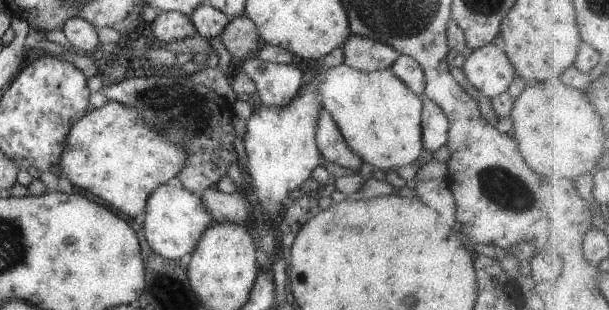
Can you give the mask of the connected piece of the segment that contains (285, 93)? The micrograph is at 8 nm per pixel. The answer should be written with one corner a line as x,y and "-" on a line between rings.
256,57
241,64
254,81
260,100
269,107
290,102
305,82
306,70
300,63
273,63

